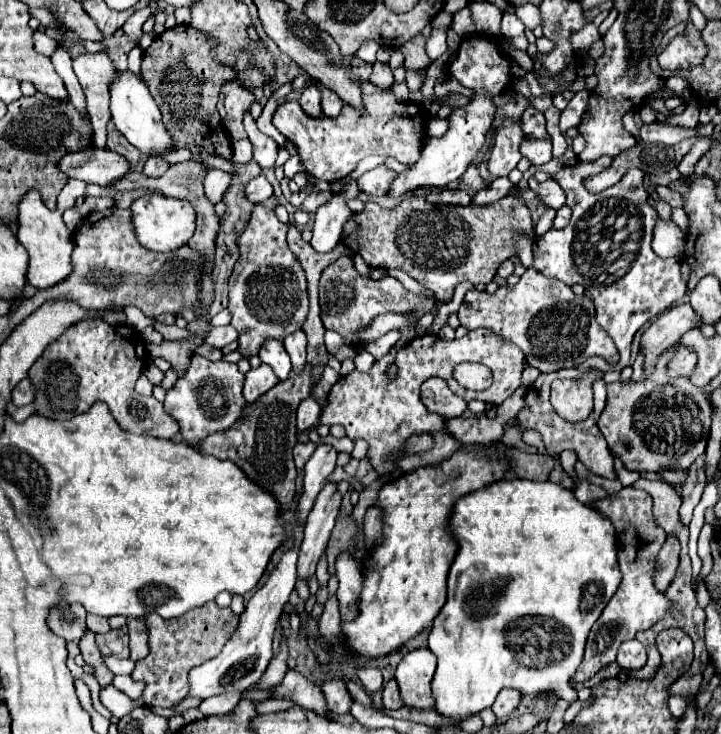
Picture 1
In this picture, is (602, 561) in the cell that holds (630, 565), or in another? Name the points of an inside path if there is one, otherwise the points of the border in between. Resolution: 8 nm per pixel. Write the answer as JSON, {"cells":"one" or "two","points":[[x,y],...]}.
{"cells":"two","points":[[587,639],[595,621],[599,619],[603,609],[617,592],[622,579],[618,562],[615,526],[606,515],[592,508],[591,505]]}

